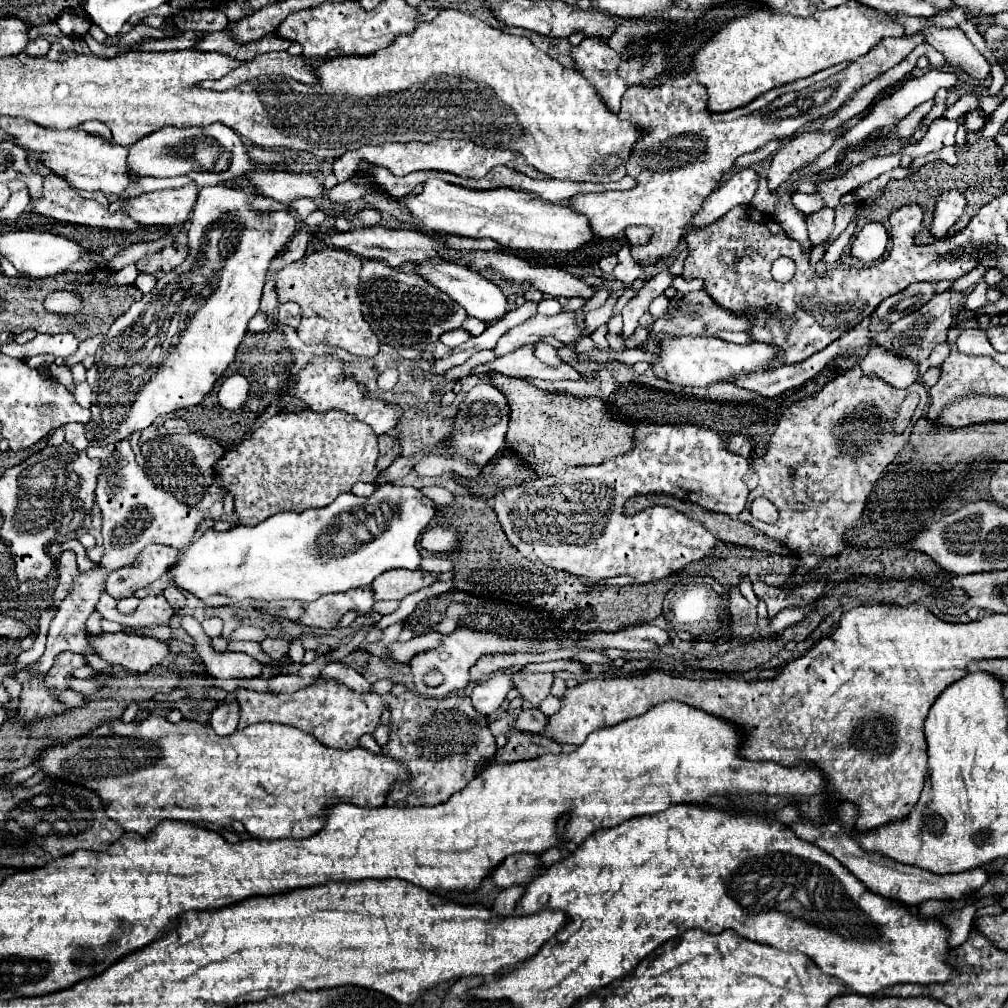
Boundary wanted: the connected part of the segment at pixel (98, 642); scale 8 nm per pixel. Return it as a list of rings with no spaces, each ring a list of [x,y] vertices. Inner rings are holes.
[[[101,632],[101,634],[89,634],[89,644],[93,646],[95,654],[109,662],[109,664],[119,664],[129,672],[149,672],[151,666],[161,664],[163,658],[169,654],[167,644],[149,638],[149,636],[139,636],[135,632]]]

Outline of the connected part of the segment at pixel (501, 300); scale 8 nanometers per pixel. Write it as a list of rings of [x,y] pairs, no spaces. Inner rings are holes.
[[[439,254],[427,256],[423,262],[419,262],[417,274],[421,278],[425,278],[431,286],[449,294],[451,300],[457,302],[461,308],[465,308],[469,316],[475,316],[479,320],[489,322],[489,320],[499,320],[507,312],[507,298],[491,280],[485,280],[479,272],[475,272],[471,268],[465,268],[461,264],[455,264],[455,262],[447,262]]]

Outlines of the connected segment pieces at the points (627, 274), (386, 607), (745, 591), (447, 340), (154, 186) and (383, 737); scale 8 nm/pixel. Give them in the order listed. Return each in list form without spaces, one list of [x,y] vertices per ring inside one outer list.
[[[623,246],[617,253],[617,268],[615,268],[615,278],[621,280],[625,286],[629,286],[633,280],[637,278],[643,278],[645,276],[645,266],[637,264],[633,258],[631,258],[631,252],[627,246]]]
[[[379,601],[375,602],[372,608],[372,612],[380,613],[381,615],[387,615],[393,613],[399,607],[398,601]]]
[[[741,578],[741,582],[739,582],[739,590],[741,590],[741,594],[743,594],[753,606],[757,606],[759,598],[755,596],[755,592],[753,592],[753,588],[751,588],[751,580],[749,580],[749,578]]]
[[[451,330],[447,334],[441,336],[441,342],[447,344],[449,348],[455,348],[455,346],[461,346],[463,342],[467,342],[471,336],[465,332],[465,330]]]
[[[143,176],[137,182],[137,192],[153,192],[153,190],[167,190],[167,188],[181,188],[191,182],[189,176],[179,176],[179,178],[151,178]]]
[[[385,710],[379,724],[377,724],[377,728],[375,728],[375,732],[373,732],[373,736],[375,736],[377,744],[383,747],[389,742],[389,734],[391,734],[391,714]]]

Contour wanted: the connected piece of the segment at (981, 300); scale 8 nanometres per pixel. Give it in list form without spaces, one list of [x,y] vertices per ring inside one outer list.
[[[979,282],[975,286],[975,290],[969,294],[965,305],[971,312],[977,312],[977,310],[983,308],[983,304],[987,304],[987,284],[985,282]]]

